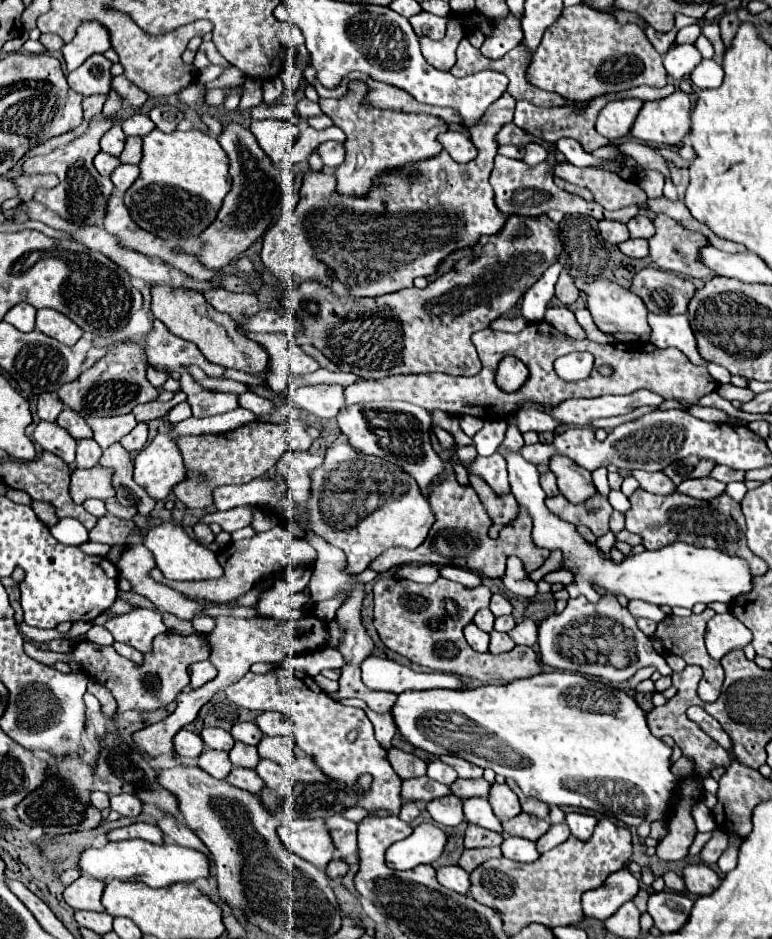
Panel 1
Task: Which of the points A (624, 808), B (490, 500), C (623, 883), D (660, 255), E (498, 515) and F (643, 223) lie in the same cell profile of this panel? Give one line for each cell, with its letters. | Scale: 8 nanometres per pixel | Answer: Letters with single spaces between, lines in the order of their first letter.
A
B E
C
D
F

